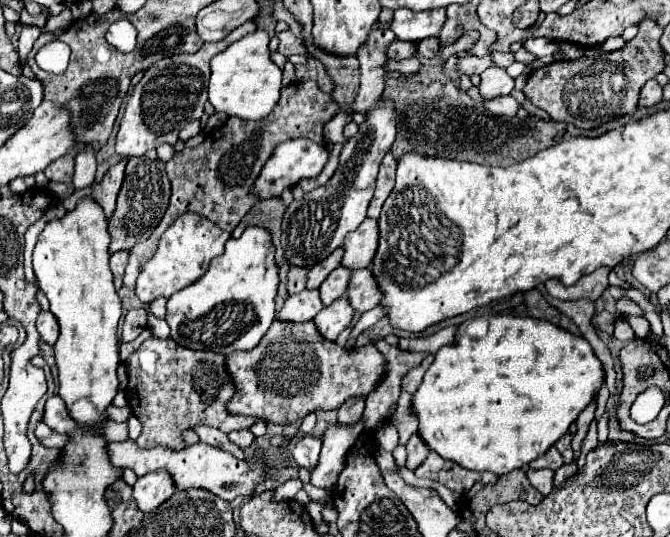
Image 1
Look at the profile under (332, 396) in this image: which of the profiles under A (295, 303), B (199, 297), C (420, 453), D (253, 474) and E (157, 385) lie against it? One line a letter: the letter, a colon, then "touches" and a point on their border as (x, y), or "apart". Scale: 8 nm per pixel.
A: touches (293, 322)
B: touches (255, 346)
C: apart
D: apart
E: touches (232, 397)

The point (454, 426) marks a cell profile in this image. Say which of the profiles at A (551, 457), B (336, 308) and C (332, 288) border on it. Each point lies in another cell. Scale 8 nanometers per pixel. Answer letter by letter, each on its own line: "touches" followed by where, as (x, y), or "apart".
A: touches (539, 456)
B: apart
C: apart

